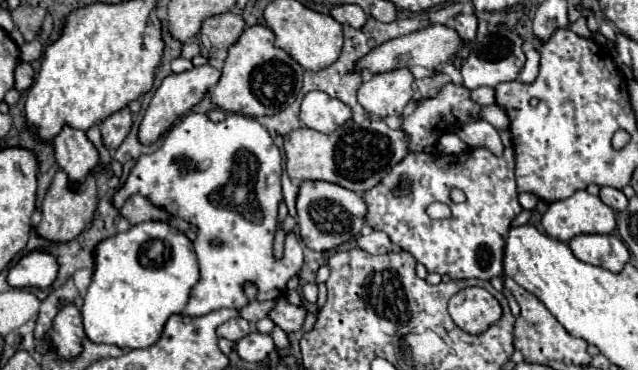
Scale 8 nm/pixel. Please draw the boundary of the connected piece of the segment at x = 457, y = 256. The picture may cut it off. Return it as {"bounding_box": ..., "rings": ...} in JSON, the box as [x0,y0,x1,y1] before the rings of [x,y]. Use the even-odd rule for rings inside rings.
{"bounding_box":[362,147,522,279],"rings":[[[512,147],[506,149],[502,157],[492,155],[488,149],[468,149],[462,155],[442,155],[442,153],[408,153],[398,165],[390,169],[390,173],[372,189],[362,193],[368,215],[366,225],[372,229],[384,231],[394,245],[414,255],[418,263],[422,263],[428,273],[450,275],[450,279],[492,279],[502,275],[502,259],[504,259],[504,235],[508,235],[514,217],[522,211],[518,203],[516,191],[516,175],[514,175],[514,151]],[[403,179],[412,185],[412,195],[404,199],[396,199],[390,191],[402,183]],[[458,187],[466,195],[466,203],[454,203],[450,199],[450,191]],[[434,201],[446,203],[452,211],[448,219],[430,219],[426,215],[426,207]]]}

